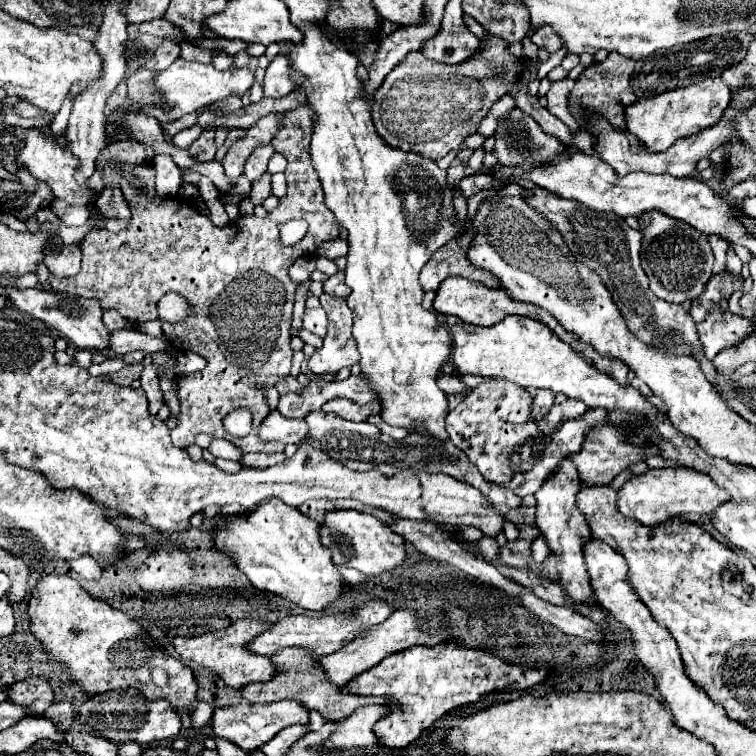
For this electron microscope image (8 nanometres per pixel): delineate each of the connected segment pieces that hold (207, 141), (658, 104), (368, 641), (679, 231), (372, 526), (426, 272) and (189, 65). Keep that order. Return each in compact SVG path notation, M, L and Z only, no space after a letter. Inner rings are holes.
M204 129L202 135L188 147L190 149L190 155L196 159L196 161L212 161L214 155L216 155L216 143L214 143L214 133L216 129Z
M702 79L694 85L666 91L656 97L642 97L624 109L626 129L646 147L650 153L666 151L674 145L676 139L690 137L716 125L722 117L722 111L728 107L728 87L720 79Z
M394 611L384 623L370 627L360 637L356 637L354 641L344 645L340 651L336 651L332 655L326 655L326 657L320 657L314 665L324 671L326 681L330 681L334 685L346 685L354 675L360 675L368 669L376 667L384 657L400 653L400 651L404 651L408 647L414 647L414 645L440 643L446 637L446 633L450 633L450 627L444 623L444 627L440 631L436 631L432 637L428 637L428 631L424 631L424 627L418 623L414 611Z
M644 213L638 223L642 225L642 269L650 279L650 289L656 297L666 299L670 303L694 301L704 291L708 279L712 277L714 255L708 243L708 237L688 223L668 217L666 213Z
M334 511L328 513L324 523L320 525L322 545L332 551L332 561L336 565L352 567L366 575L380 575L386 571L398 569L406 559L404 539L394 533L388 525L378 521L374 515L360 511Z
M468 227L464 231L464 235L458 233L454 239L450 239L446 245L434 253L432 261L429 262L429 264L433 264L432 267L427 265L422 271L423 278L428 280L420 281L424 291L436 291L438 285L450 275L458 275L458 277L466 277L470 281L478 281L478 283L482 283L482 285L486 285L490 289L502 289L500 281L490 271L476 269L470 263L466 253L468 253L474 237L476 237L474 229Z
M176 59L166 71L156 73L154 81L156 81L156 87L164 93L164 97L168 97L168 101L172 101L176 105L176 113L172 113L172 121L176 121L178 117L182 117L186 113L200 111L200 109L204 109L208 105L214 105L218 101L228 99L230 95L242 97L252 87L254 73L248 67L240 69L240 67L232 65L232 67L224 69L224 71L220 71L214 65Z

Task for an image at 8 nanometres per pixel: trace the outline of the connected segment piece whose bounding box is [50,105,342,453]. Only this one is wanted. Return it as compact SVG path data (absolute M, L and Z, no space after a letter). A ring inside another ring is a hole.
M306 105L280 113L282 129L278 129L270 143L288 161L284 171L288 191L266 219L240 217L232 219L226 227L216 227L190 203L178 197L158 197L154 187L148 187L146 193L138 197L136 189L120 179L120 189L132 211L130 225L120 233L92 229L80 243L80 273L68 279L50 275L50 285L56 291L98 299L102 309L116 309L132 323L158 319L156 305L168 291L176 291L192 305L194 313L184 321L162 321L166 337L176 337L180 349L206 359L202 371L176 379L180 417L170 436L178 448L187 448L197 434L208 433L210 437L230 439L230 443L246 453L284 452L285 445L281 442L260 441L260 423L270 409L266 395L258 387L276 385L284 375L290 375L294 353L290 349L290 323L296 283L292 283L288 269L296 259L316 255L320 243L338 239L342 229L332 211L324 205L320 183L316 181L312 165L308 165L314 121L316 113ZM294 217L308 221L308 235L294 247L284 247L278 235L278 223L286 223ZM278 295L282 299L272 303L272 297ZM238 407L250 409L254 419L254 429L244 439L228 437L222 427L224 415Z

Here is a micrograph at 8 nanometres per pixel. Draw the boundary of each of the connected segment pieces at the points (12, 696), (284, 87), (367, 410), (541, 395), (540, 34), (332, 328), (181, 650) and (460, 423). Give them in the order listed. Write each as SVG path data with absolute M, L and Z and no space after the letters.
M28 677L24 681L18 681L6 689L6 699L14 705L26 707L32 715L42 715L44 709L52 703L54 693L48 685L48 681L40 677Z
M276 55L276 59L266 69L264 77L264 95L266 97L284 97L294 91L306 77L298 73L286 55Z
M332 399L322 409L332 411L338 417L350 419L350 421L364 421L366 417L380 413L380 405L376 405L376 401L370 401L366 405L358 405L358 403L348 401L348 399Z
M548 389L536 391L536 395L534 395L534 413L536 413L536 419L546 417L552 405L554 405L554 393L548 393Z
M542 27L542 29L534 31L534 35L530 39L532 39L532 43L536 43L542 49L546 49L548 53L552 53L552 51L556 51L556 49L562 47L560 37L550 27Z
M322 293L320 305L328 313L328 333L322 349L314 351L310 357L308 367L314 375L338 373L342 367L352 367L360 359L352 337L352 311L348 309L346 299L326 293Z
M242 619L232 623L226 629L220 631L212 631L212 633L204 633L200 637L168 637L170 645L174 647L174 651L178 653L180 659L186 661L194 661L202 667L206 667L210 673L218 673L220 681L224 681L224 685L232 687L232 689L240 689L248 683L256 683L256 681L268 681L268 677L272 677L272 663L270 657L260 657L260 655L252 655L246 649L246 643L252 641L252 637L260 635L264 629L268 629L268 623L260 623L260 621L252 621L252 619Z
M488 379L472 389L464 401L446 417L450 441L466 453L486 481L512 489L518 497L536 493L558 463L578 453L584 443L584 433L590 427L604 425L604 409L588 409L584 421L566 421L556 433L544 435L532 417L532 399L524 387L504 379Z

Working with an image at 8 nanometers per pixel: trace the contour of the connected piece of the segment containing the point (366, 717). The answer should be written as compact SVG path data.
M368 705L358 707L350 717L340 719L340 727L322 741L324 749L352 749L352 747L366 747L374 745L376 737L372 733L372 725L388 713L388 707L384 705Z

